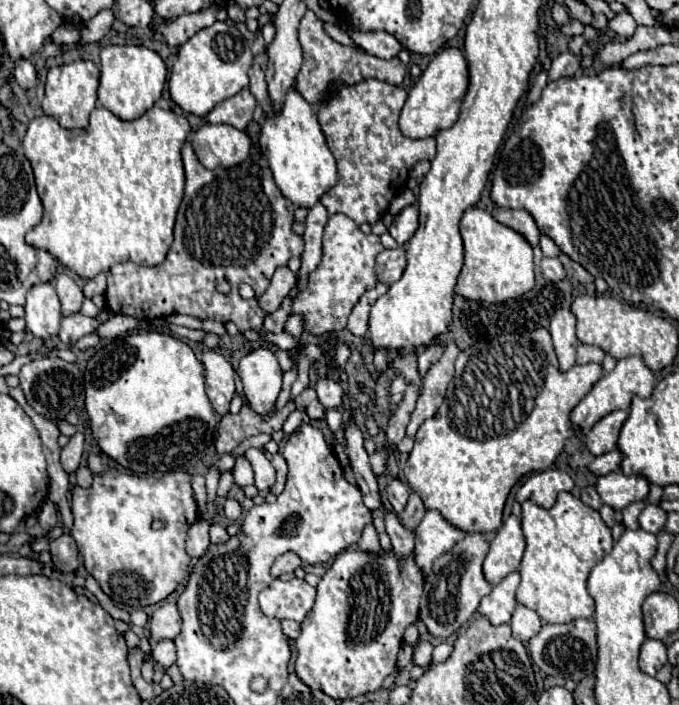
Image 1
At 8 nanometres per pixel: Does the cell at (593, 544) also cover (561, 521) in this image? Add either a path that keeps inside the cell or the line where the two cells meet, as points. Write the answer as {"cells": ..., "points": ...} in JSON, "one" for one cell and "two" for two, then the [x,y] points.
{"cells":"one","points":[[577,545]]}

